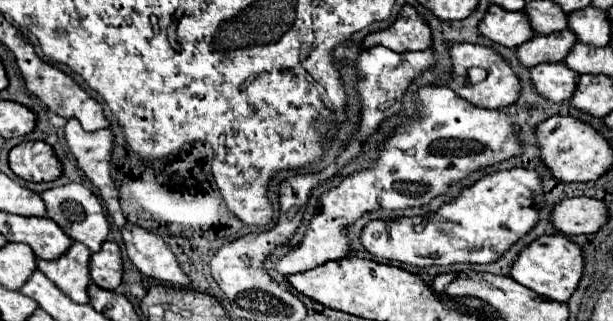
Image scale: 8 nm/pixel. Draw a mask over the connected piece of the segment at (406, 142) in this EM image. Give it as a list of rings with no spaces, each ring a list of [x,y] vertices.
[[[446,86],[422,88],[416,94],[416,104],[420,108],[420,120],[408,122],[402,128],[398,128],[398,132],[380,148],[378,162],[372,168],[344,178],[338,188],[332,188],[330,192],[326,192],[322,196],[320,212],[318,212],[318,216],[312,218],[308,232],[306,232],[304,240],[300,242],[300,246],[290,250],[284,258],[280,258],[276,262],[278,272],[282,272],[286,276],[298,274],[298,272],[306,272],[316,266],[322,266],[330,260],[346,258],[352,250],[350,238],[346,236],[346,228],[350,228],[362,214],[376,212],[380,208],[402,210],[402,208],[426,206],[426,204],[430,204],[432,198],[446,194],[454,182],[468,178],[472,172],[492,166],[492,164],[498,164],[498,162],[504,162],[504,160],[510,160],[524,152],[524,144],[522,144],[518,132],[514,130],[514,124],[510,124],[510,116],[506,116],[506,112],[502,112],[502,110],[478,108],[478,106],[470,104],[468,100],[462,100],[454,90],[450,90]]]

